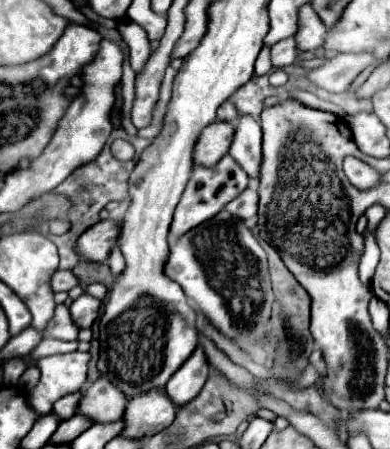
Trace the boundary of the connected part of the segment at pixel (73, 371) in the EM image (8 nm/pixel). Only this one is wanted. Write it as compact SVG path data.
M81 351L39 359L37 367L41 371L41 379L37 387L29 391L29 403L45 415L57 399L81 391L87 383L87 363L89 353Z

